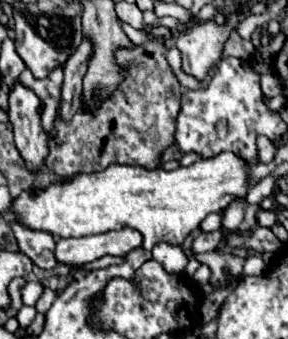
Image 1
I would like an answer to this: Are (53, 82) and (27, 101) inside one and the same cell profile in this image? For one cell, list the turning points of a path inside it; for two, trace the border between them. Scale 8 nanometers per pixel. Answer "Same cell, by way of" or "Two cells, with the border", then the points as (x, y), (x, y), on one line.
Two cells, with the border (17, 82), (21, 83), (23, 86), (26, 86), (27, 88), (30, 88), (41, 99), (42, 103)

